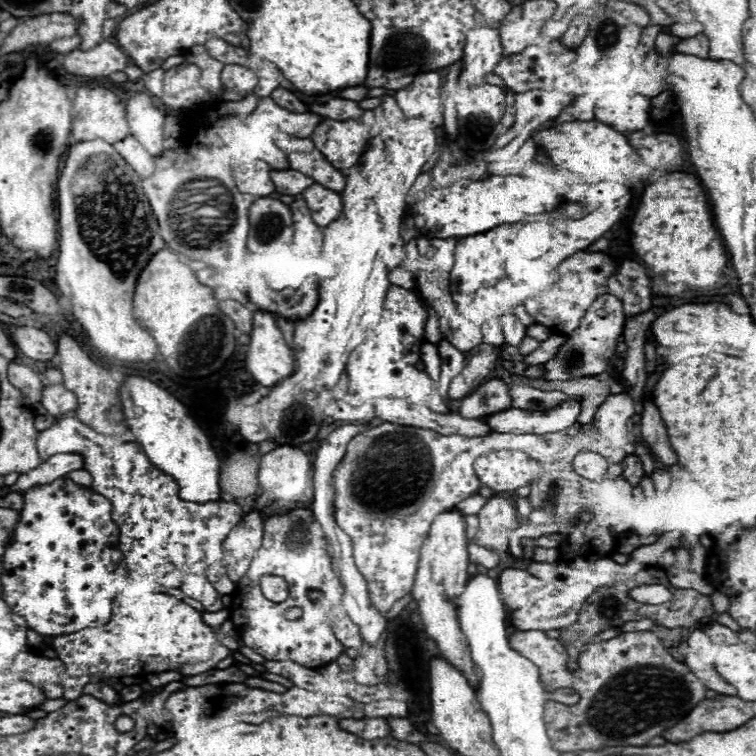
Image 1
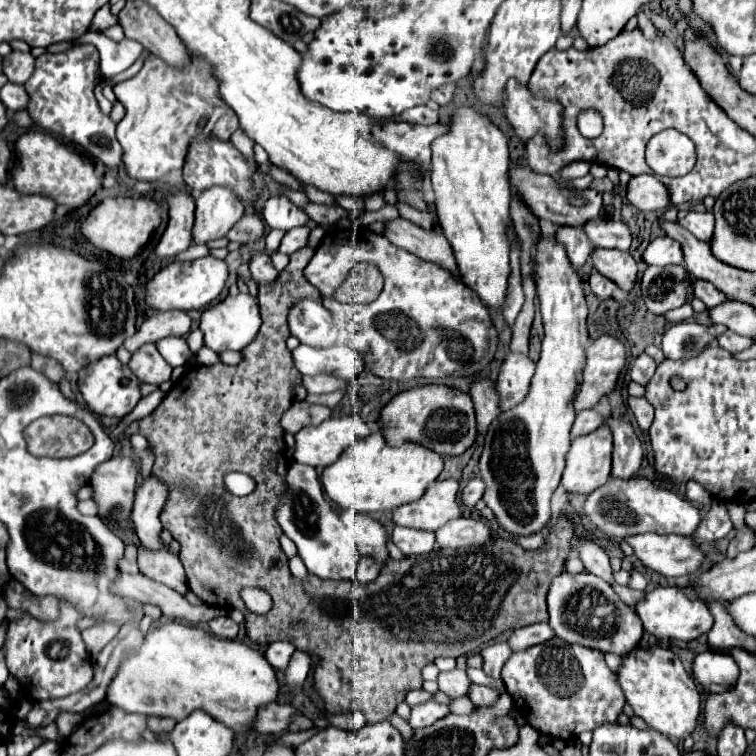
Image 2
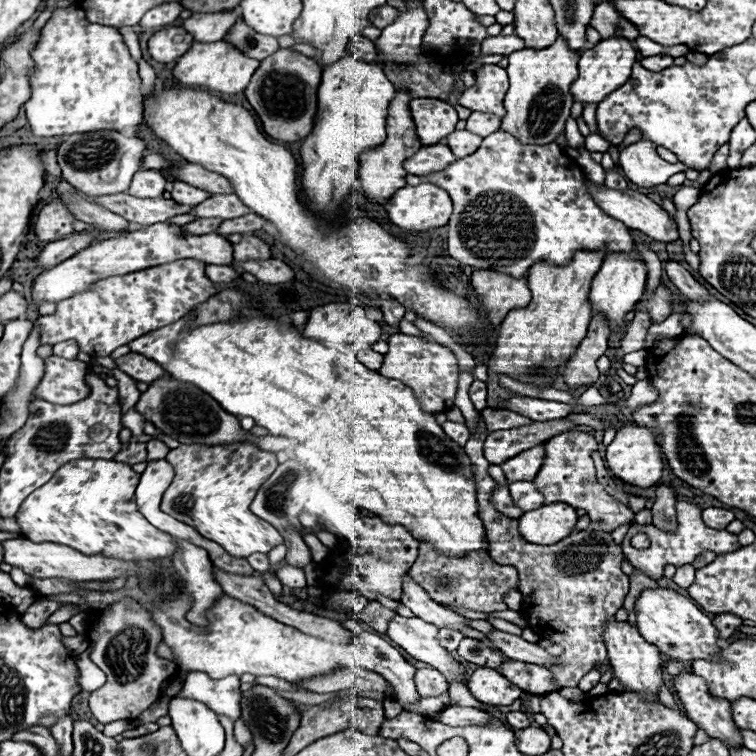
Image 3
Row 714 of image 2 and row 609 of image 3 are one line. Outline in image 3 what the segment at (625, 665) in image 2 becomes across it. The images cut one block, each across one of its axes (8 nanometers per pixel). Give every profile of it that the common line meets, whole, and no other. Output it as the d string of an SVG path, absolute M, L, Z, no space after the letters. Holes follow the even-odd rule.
M646 588L636 600L638 612L638 630L646 642L652 642L662 654L680 660L716 660L722 652L718 644L718 630L712 620L688 598L680 596L670 588Z

